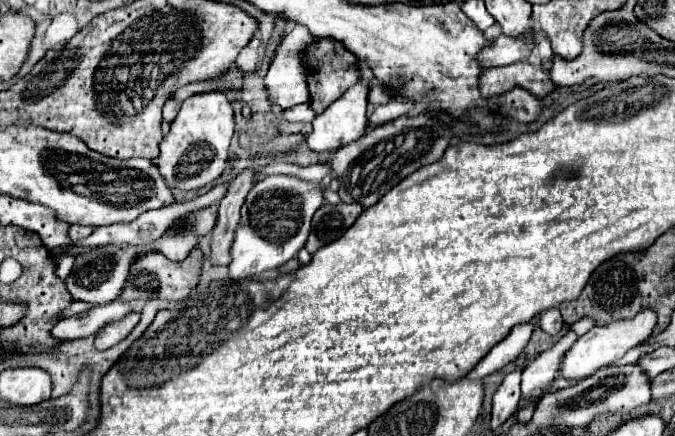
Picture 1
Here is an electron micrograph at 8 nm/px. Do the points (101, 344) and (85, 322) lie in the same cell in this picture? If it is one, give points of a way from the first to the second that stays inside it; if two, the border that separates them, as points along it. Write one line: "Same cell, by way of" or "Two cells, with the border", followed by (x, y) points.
Two cells, with the border (95, 336), (98, 331), (102, 330), (102, 327), (105, 327), (108, 323), (123, 319), (135, 308)

